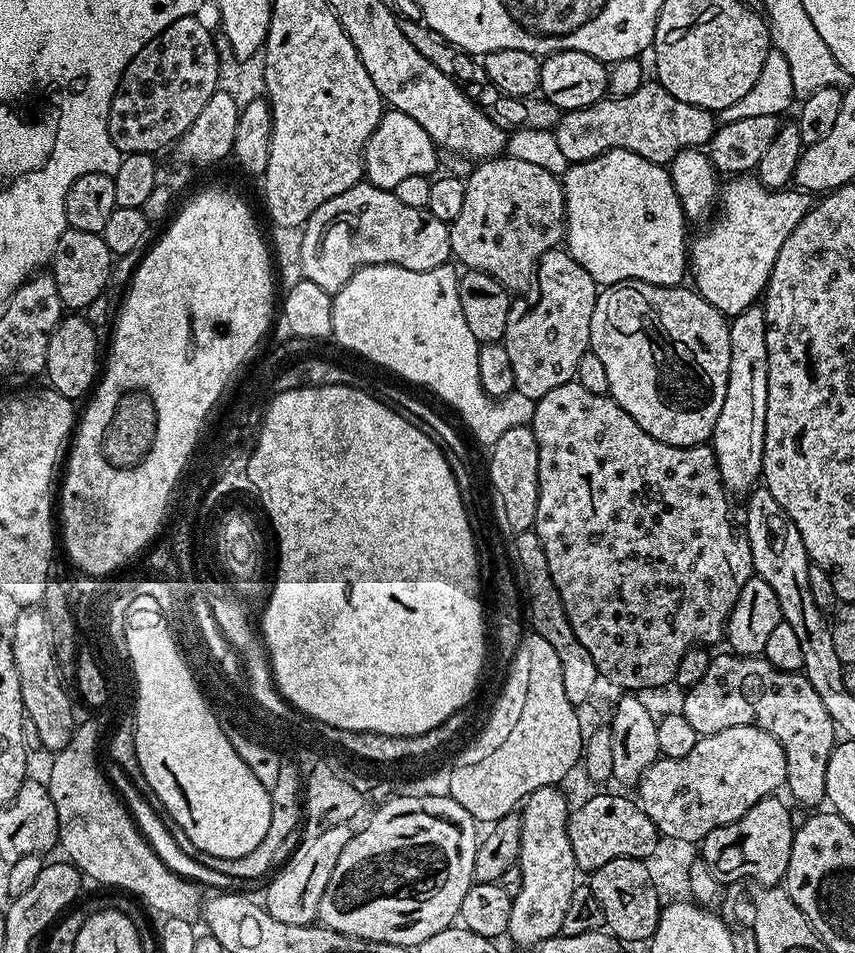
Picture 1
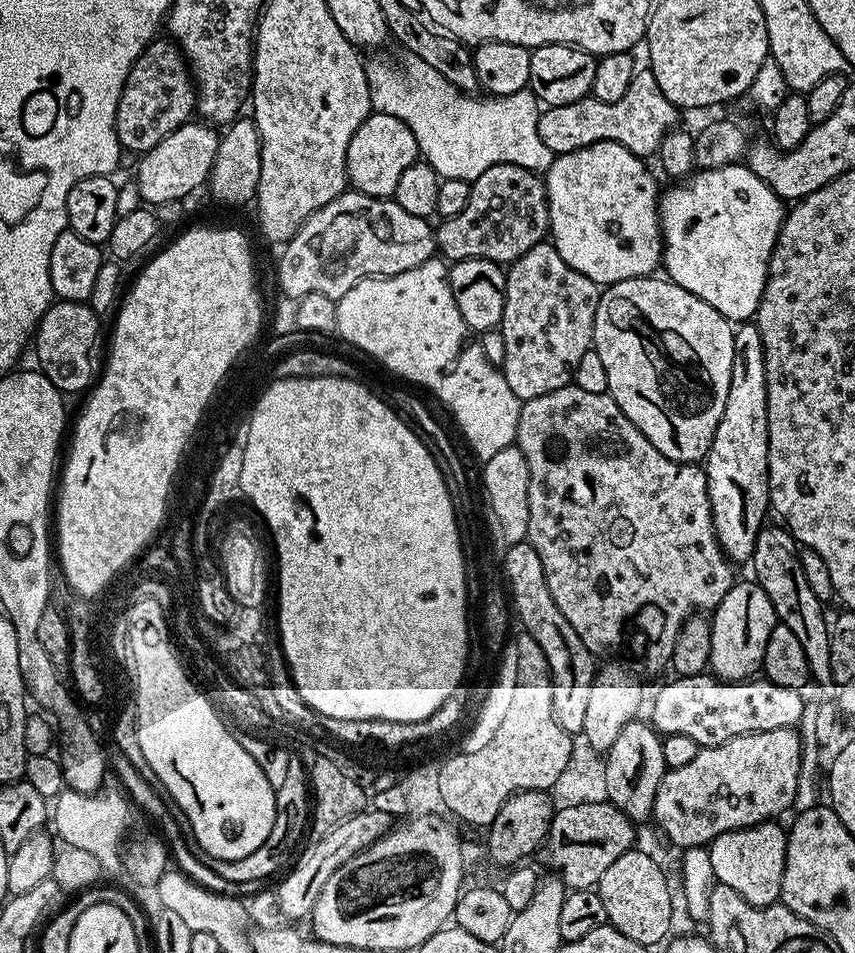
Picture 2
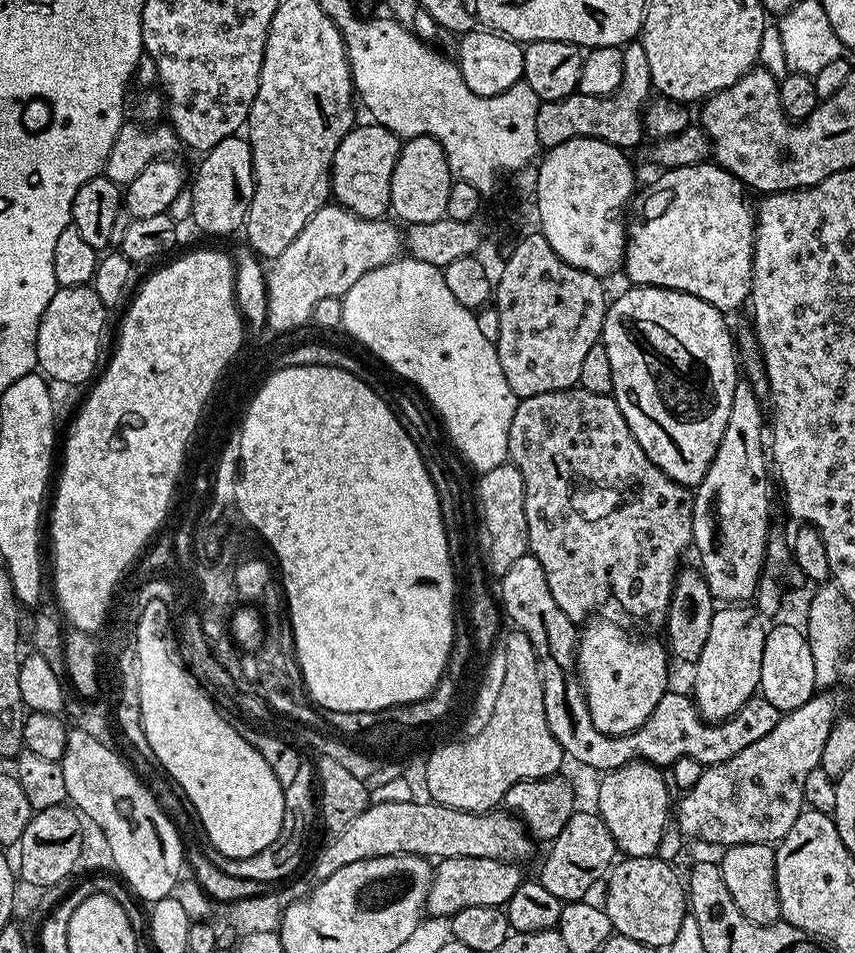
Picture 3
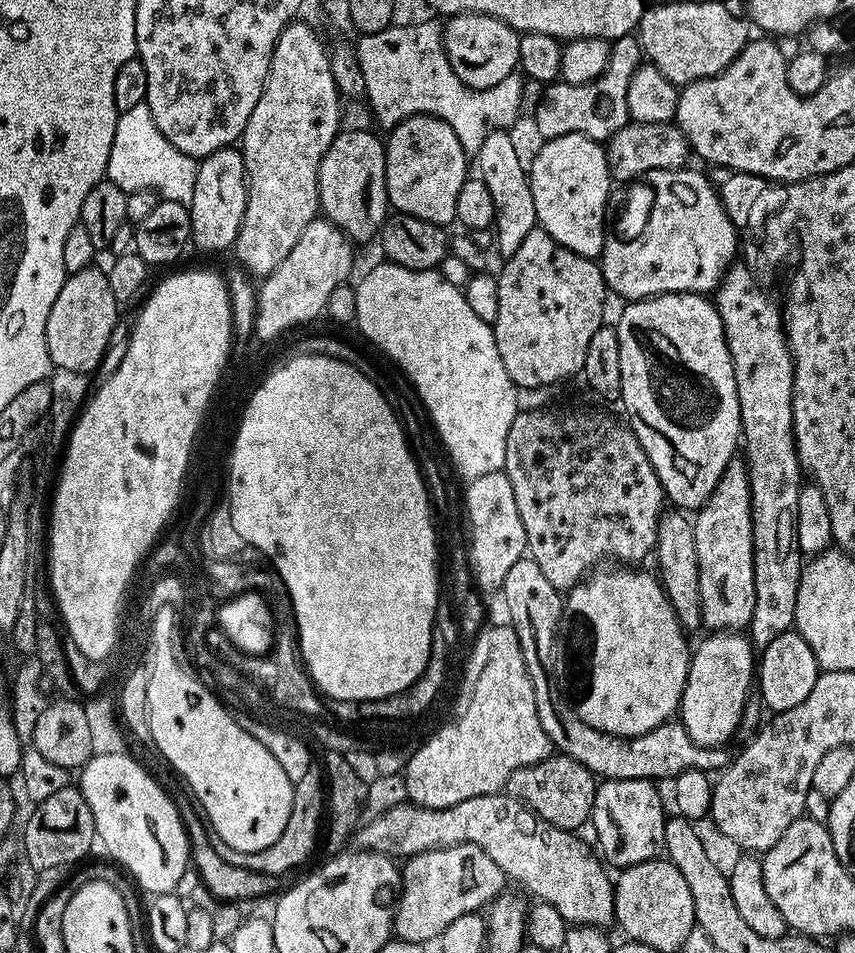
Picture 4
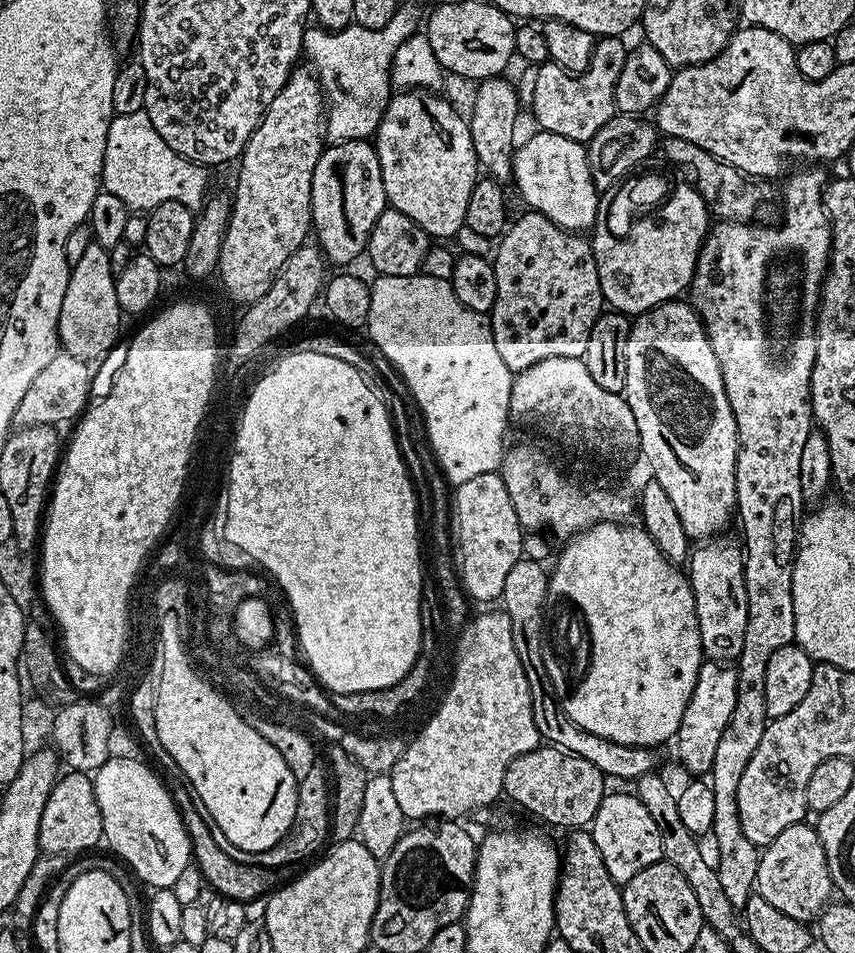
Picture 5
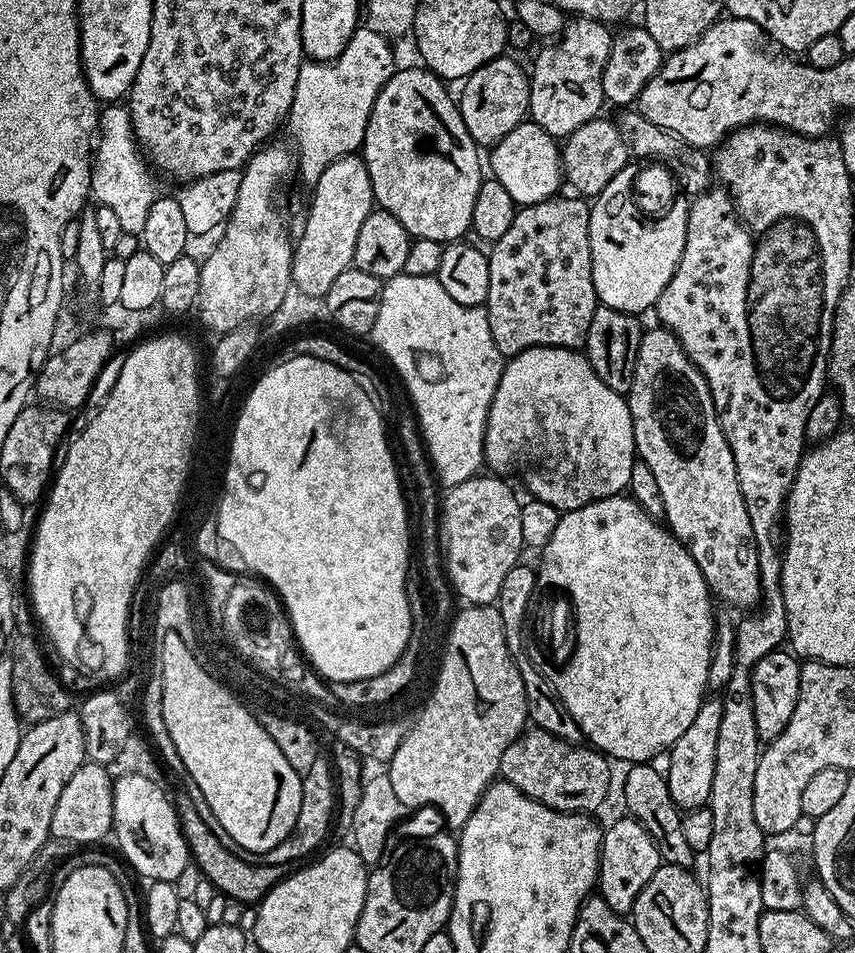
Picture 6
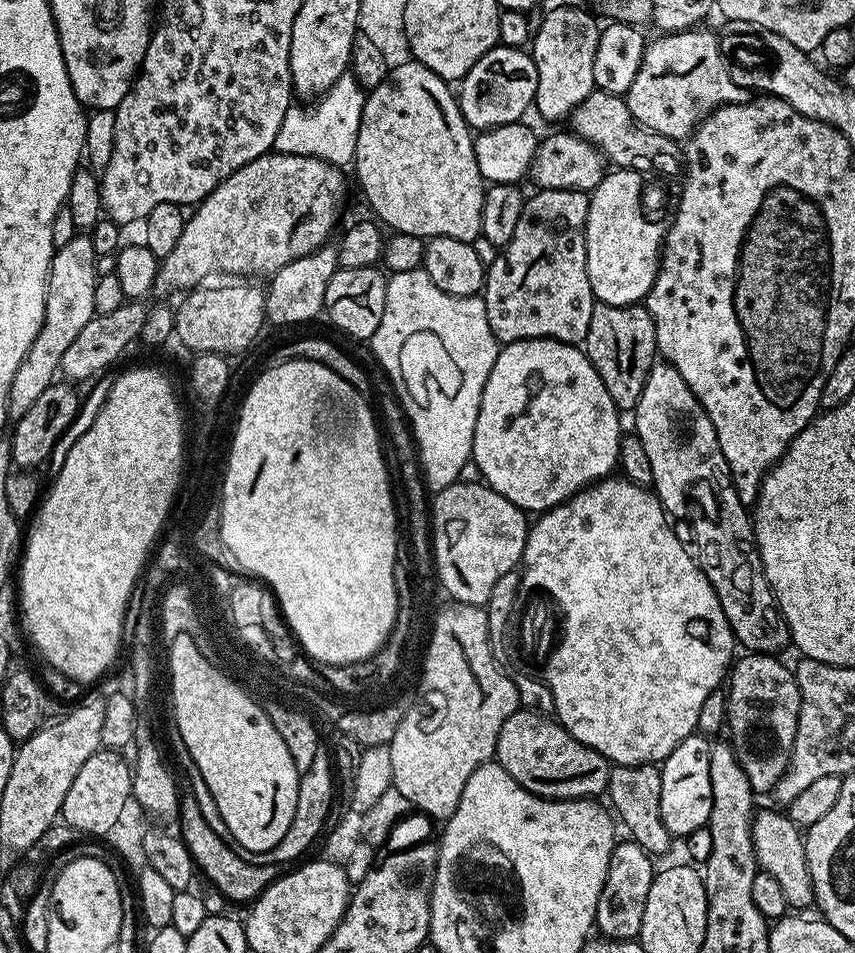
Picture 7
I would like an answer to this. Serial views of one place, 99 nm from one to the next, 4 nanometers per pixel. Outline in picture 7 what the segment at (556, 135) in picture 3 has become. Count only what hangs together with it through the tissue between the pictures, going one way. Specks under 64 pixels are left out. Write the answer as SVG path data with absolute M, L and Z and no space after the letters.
M552 8L541 18L540 25L535 25L530 40L530 53L538 72L534 108L544 120L571 117L574 109L596 88L594 50L598 48L602 24L585 8Z

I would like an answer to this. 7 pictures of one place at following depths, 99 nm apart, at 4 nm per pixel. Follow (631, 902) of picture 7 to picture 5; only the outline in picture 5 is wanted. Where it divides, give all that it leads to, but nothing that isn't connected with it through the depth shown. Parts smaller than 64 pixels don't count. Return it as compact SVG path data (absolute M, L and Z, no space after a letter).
M609 791L598 806L598 814L592 819L590 831L594 846L598 846L602 854L602 862L606 862L610 878L614 878L618 885L629 884L634 874L642 874L646 866L654 866L664 859L662 834L654 818L650 818L650 810L646 810L646 806L642 806L640 799L631 791Z

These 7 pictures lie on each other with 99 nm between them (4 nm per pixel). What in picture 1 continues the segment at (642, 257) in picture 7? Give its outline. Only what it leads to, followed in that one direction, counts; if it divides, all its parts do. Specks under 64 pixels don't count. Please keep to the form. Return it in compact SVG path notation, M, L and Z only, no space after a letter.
M748 174L729 180L732 181L723 185L722 203L714 219L705 227L709 228L691 241L688 263L695 291L706 298L710 306L731 318L763 297L782 242L786 242L786 238L794 234L794 226L806 218L814 196L803 190L773 190Z

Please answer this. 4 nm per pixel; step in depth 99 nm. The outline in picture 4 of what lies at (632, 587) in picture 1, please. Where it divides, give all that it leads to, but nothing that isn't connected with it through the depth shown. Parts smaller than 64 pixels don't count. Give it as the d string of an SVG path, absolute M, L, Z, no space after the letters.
M576 408L573 412L524 412L517 411L514 422L510 422L510 434L506 434L506 458L502 471L510 478L510 486L514 486L514 503L518 505L518 515L522 517L522 530L526 530L527 555L546 574L550 586L561 590L579 584L585 576L597 567L603 556L613 556L616 562L636 562L644 555L651 553L656 546L658 522L666 508L664 487L660 484L658 474L638 438L631 427L623 419L615 420L608 412L599 412L596 408Z

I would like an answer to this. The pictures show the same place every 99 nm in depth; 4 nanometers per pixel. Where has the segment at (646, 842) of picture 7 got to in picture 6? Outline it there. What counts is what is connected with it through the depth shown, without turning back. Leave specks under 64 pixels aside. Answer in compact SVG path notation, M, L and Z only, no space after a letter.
M652 762L631 765L624 776L624 804L628 807L627 815L637 820L650 834L654 846L658 846L661 861L666 864L677 864L686 869L691 869L694 853L682 835L682 822L684 816L681 809L677 808L674 798L670 794L667 775L656 769Z

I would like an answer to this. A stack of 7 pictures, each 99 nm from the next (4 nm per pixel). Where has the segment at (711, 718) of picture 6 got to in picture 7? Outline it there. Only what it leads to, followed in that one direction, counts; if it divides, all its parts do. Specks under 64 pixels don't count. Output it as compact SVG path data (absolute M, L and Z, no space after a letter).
M693 734L685 738L666 759L662 761L662 822L674 838L687 838L694 830L705 827L712 809L710 786L709 737Z

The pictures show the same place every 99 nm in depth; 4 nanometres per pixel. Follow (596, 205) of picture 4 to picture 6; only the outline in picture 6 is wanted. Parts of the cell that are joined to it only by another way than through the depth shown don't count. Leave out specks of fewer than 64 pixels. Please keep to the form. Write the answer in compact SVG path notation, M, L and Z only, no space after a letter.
M523 122L514 126L505 137L490 148L492 157L486 164L492 167L491 179L506 186L517 206L537 204L557 195L562 188L562 148L542 126Z

